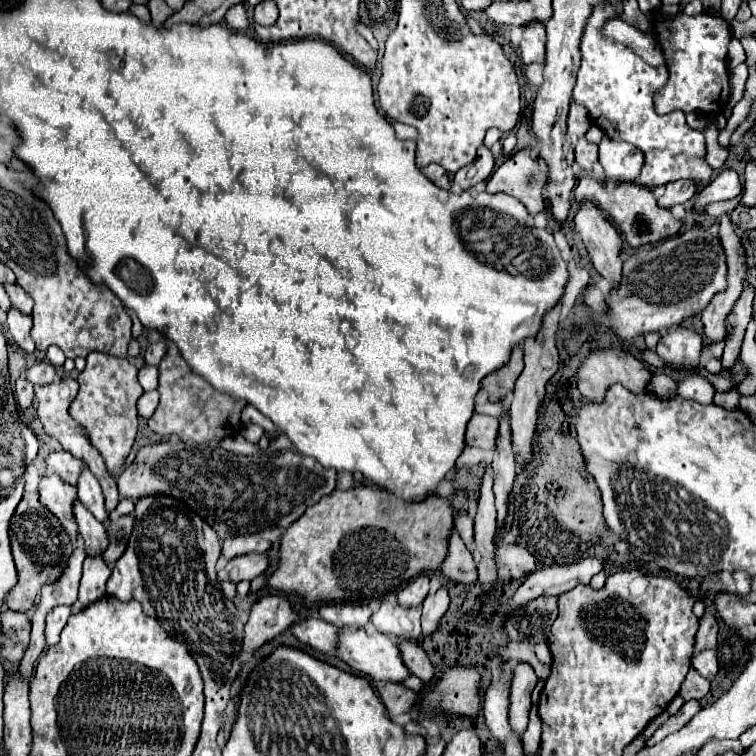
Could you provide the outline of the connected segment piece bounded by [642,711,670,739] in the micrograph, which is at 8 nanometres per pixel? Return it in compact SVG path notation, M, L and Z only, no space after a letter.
M667 711L662 712L660 715L658 715L655 719L652 719L648 725L646 725L646 729L642 731L642 737L644 739L648 739L662 723L665 723L669 719L670 715L668 714Z

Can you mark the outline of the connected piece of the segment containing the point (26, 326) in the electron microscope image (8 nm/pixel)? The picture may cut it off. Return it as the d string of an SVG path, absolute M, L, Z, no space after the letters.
M10 309L8 311L8 329L10 329L10 335L12 339L16 341L16 345L20 349L24 349L26 353L34 353L34 341L30 337L30 329L32 329L32 317L30 315L24 315L22 311L18 309Z

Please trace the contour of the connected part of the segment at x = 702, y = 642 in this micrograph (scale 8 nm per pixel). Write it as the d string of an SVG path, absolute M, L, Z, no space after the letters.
M704 613L700 617L700 627L698 627L698 633L696 633L696 649L694 653L700 653L706 649L716 650L717 649L717 637L718 637L718 623L714 619L712 613Z

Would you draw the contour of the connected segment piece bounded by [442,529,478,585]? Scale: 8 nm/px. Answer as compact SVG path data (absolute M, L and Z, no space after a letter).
M452 529L450 539L448 539L448 555L446 555L444 563L442 563L442 573L448 579L464 583L464 585L472 585L476 581L476 577L478 577L472 555L468 553L468 549L466 549L466 545L460 539L456 529Z

